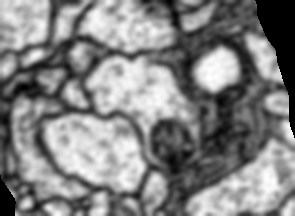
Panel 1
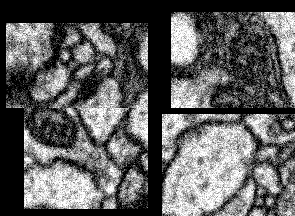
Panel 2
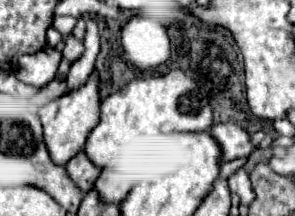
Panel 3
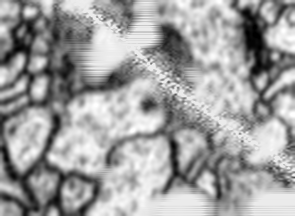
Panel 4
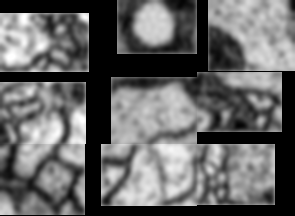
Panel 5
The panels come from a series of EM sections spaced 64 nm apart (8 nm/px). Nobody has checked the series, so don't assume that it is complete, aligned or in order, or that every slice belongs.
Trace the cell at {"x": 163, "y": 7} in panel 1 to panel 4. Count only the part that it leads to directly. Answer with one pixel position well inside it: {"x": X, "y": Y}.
{"x": 27, "y": 134}

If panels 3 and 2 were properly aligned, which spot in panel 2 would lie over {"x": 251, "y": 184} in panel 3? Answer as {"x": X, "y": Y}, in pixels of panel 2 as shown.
{"x": 276, "y": 175}

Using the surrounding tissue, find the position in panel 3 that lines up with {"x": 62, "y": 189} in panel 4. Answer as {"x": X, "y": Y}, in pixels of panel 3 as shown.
{"x": 95, "y": 185}

